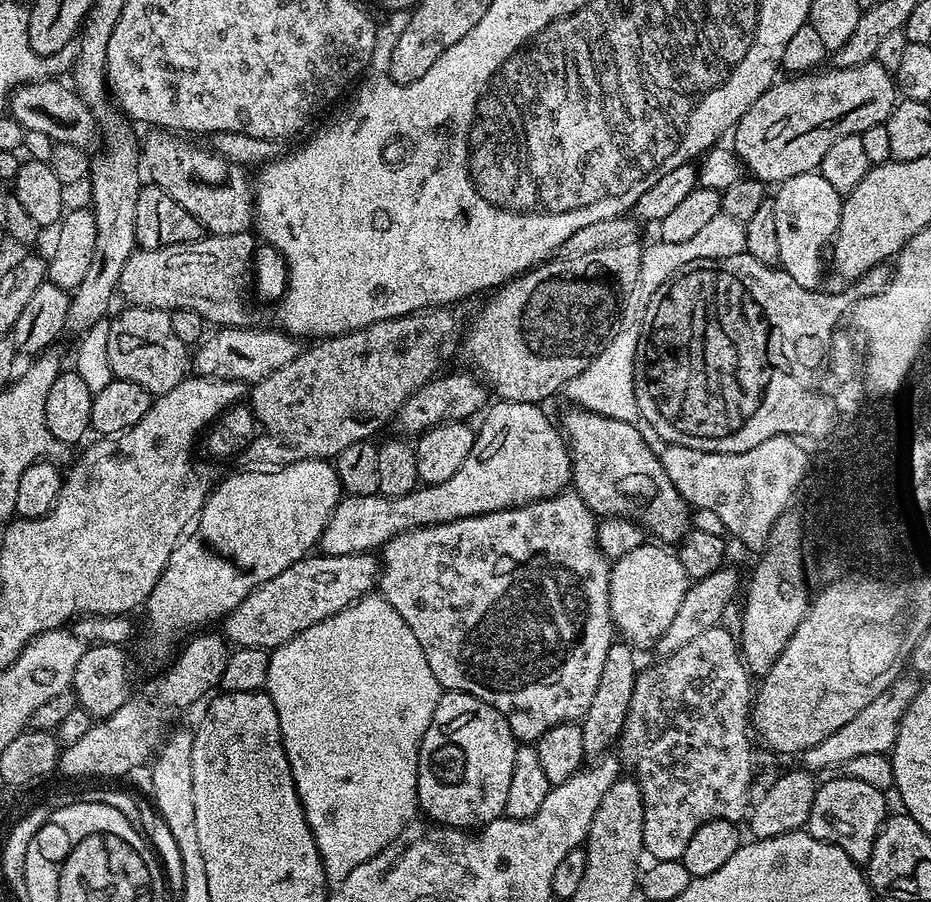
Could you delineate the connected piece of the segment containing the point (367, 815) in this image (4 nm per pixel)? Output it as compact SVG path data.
M369 594L361 597L340 613L302 630L296 637L288 642L271 649L268 657L268 683L266 685L268 696L278 710L278 722L282 742L286 750L286 758L290 762L290 770L294 778L294 786L298 798L302 802L302 810L306 814L306 822L314 834L314 842L320 851L324 873L329 881L339 882L354 870L354 866L362 866L374 854L378 854L407 824L413 823L415 812L418 812L416 787L418 786L418 754L422 746L422 738L430 726L430 718L434 718L434 710L438 706L442 689L438 678L434 678L434 670L430 670L430 662L426 662L426 654L422 654L422 646L418 646L418 638L414 638L414 630L402 622L402 614L390 606L383 596Z

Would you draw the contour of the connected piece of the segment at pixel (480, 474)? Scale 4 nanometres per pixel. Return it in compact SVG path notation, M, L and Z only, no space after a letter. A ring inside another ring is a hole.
M501 399L495 403L483 413L484 421L480 428L478 424L476 441L470 454L466 454L466 462L458 466L449 480L441 484L424 484L410 494L395 498L379 494L345 495L337 502L332 517L326 522L324 533L320 535L319 551L326 556L340 556L380 550L389 540L411 528L424 528L427 524L449 524L503 508L521 508L523 504L533 504L535 500L545 500L565 491L572 484L572 453L565 433L557 425L557 429L552 425L551 418L543 412L545 409L541 405Z

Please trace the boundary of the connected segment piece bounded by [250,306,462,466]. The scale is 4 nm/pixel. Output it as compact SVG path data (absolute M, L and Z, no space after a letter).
M452 306L429 308L423 312L411 312L398 318L374 322L365 328L359 328L353 332L344 332L341 336L330 336L321 339L319 342L313 343L316 344L313 348L305 347L301 350L293 360L286 362L286 366L282 366L282 370L274 370L274 374L270 374L259 380L258 383L251 385L250 407L259 427L262 429L262 438L264 434L264 456L269 460L269 465L283 466L293 464L299 460L331 461L338 454L342 454L342 450L346 450L346 446L354 446L354 442L372 440L379 428L386 427L388 420L392 419L393 421L397 417L400 407L406 402L406 398L413 396L423 384L427 384L441 371L440 363L444 360L444 352L450 351L455 344L457 347L462 336L462 324L460 328L460 316L456 311L457 309Z

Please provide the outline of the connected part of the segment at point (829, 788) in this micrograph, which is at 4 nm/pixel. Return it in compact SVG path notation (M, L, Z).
M847 774L836 776L817 787L806 830L822 842L830 842L846 850L854 863L867 865L870 850L874 850L874 842L890 812L884 796L885 793L870 786L870 782L862 782Z

